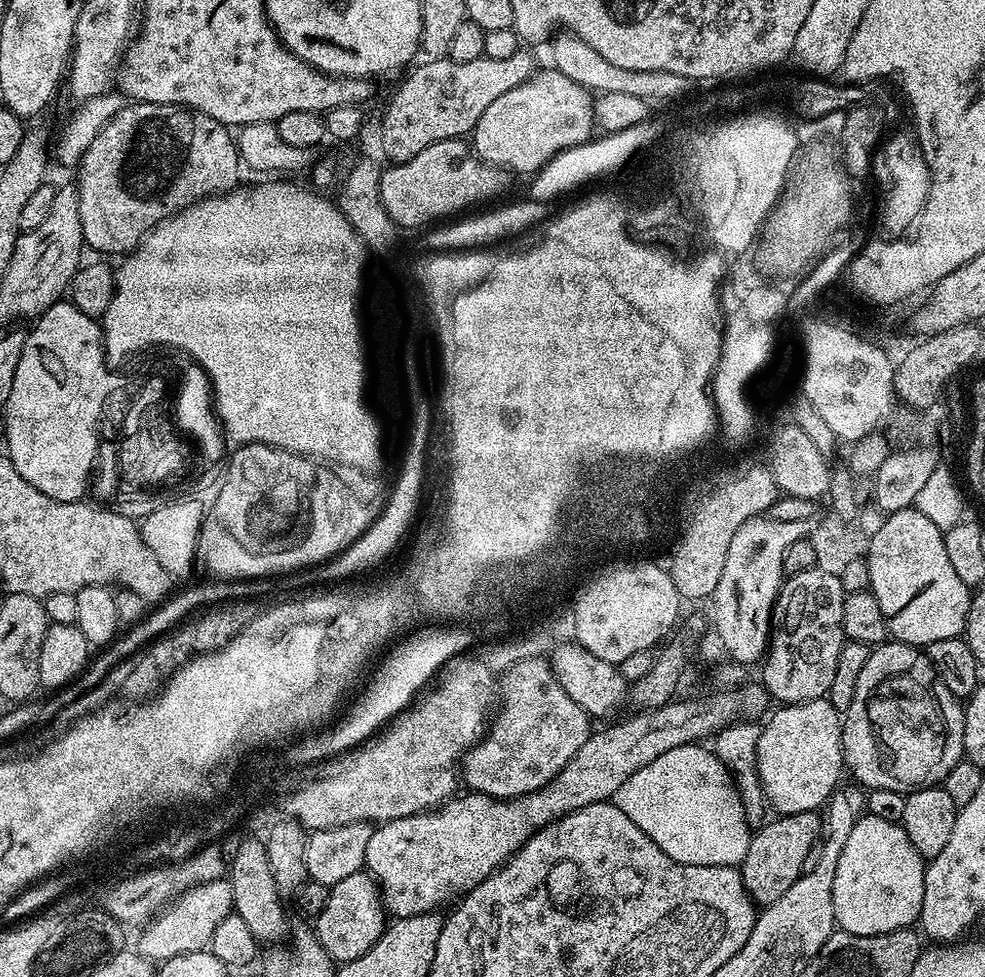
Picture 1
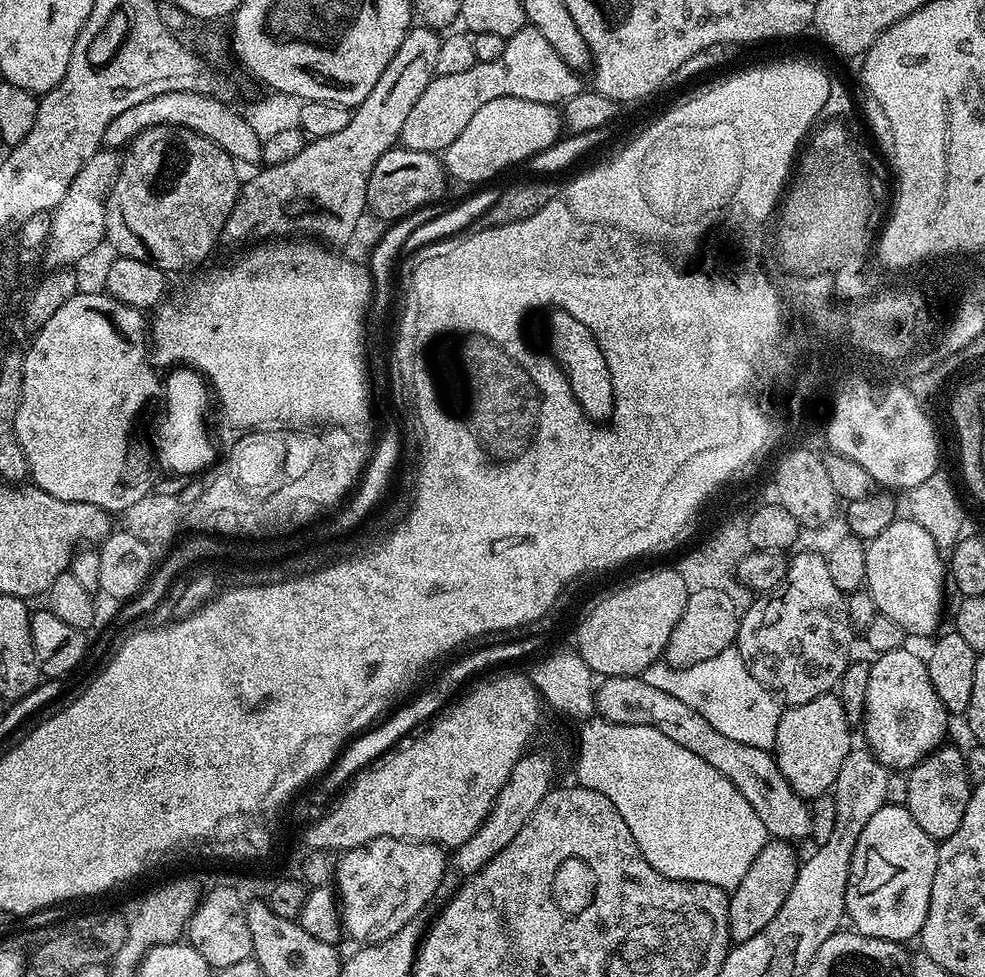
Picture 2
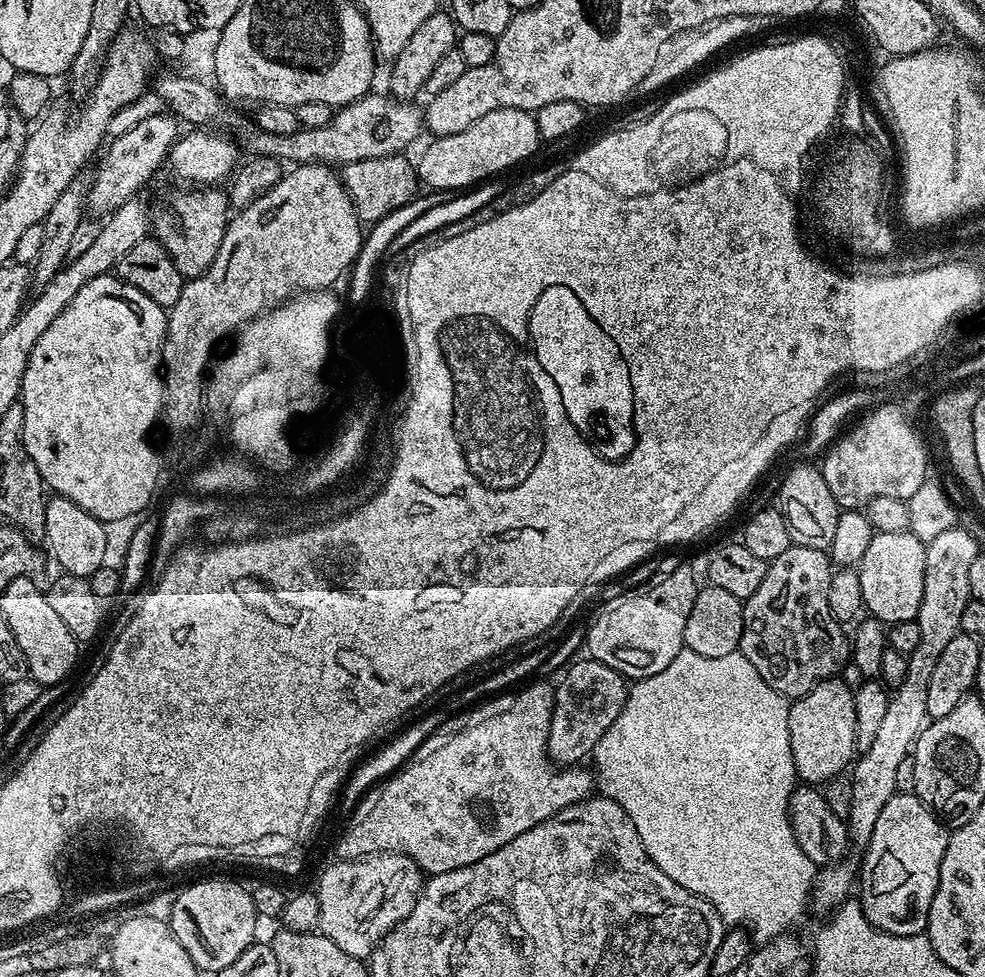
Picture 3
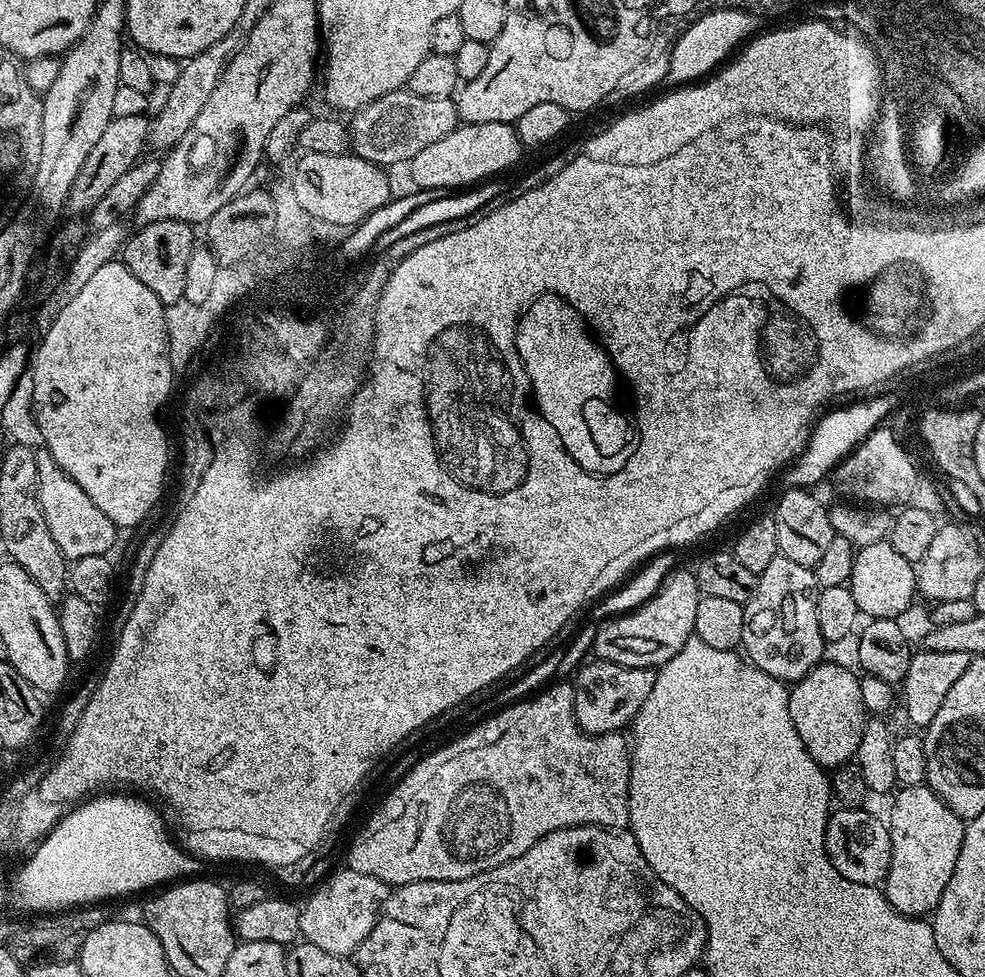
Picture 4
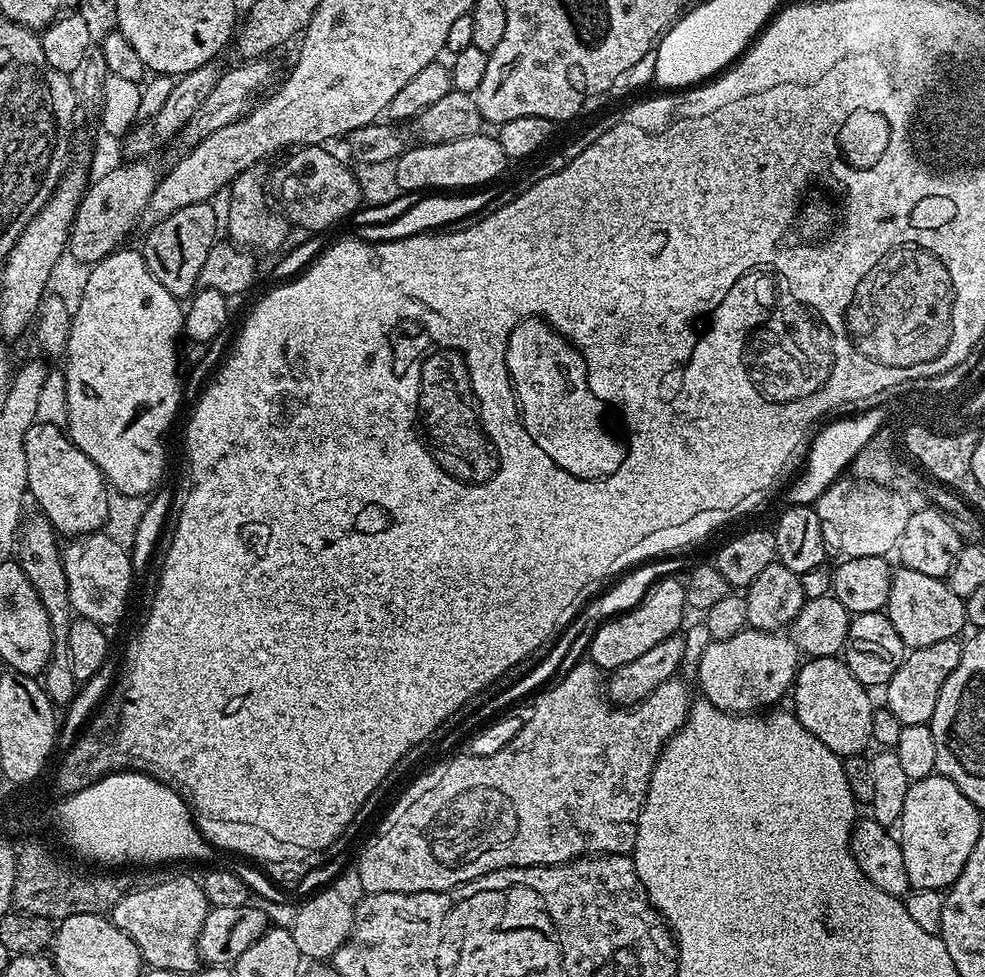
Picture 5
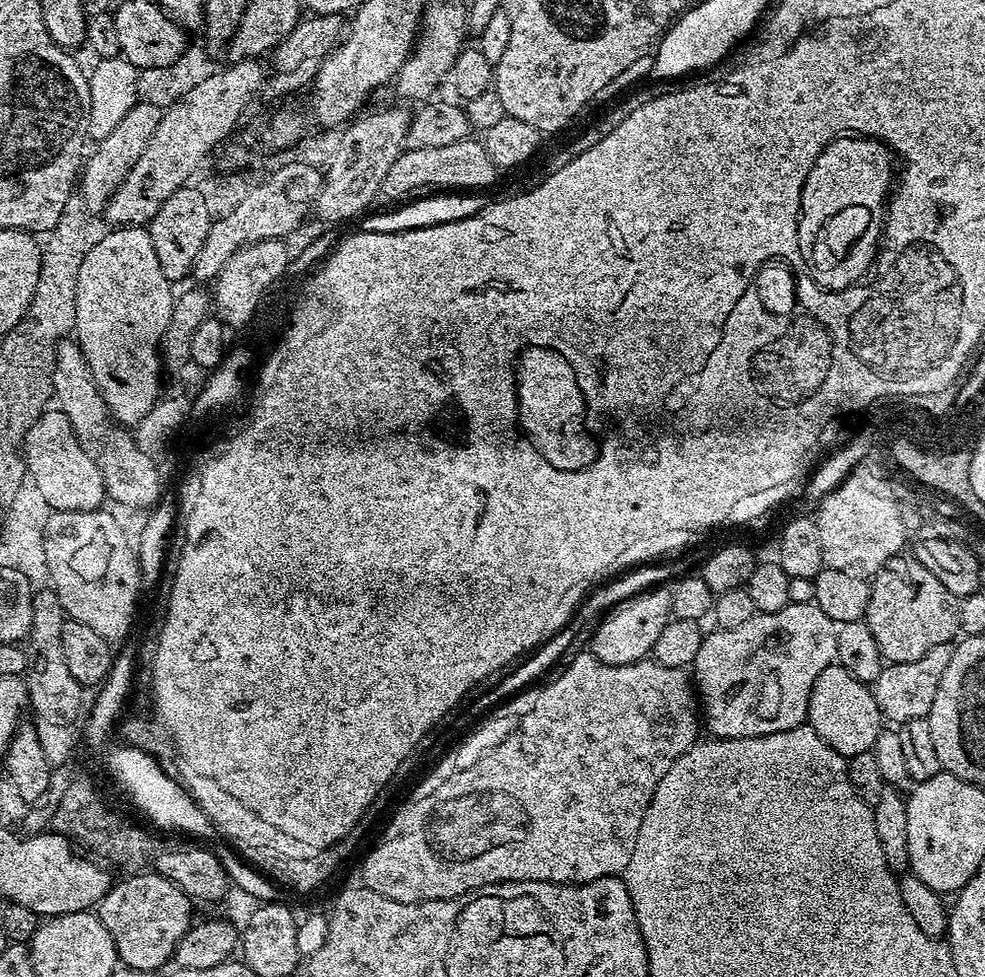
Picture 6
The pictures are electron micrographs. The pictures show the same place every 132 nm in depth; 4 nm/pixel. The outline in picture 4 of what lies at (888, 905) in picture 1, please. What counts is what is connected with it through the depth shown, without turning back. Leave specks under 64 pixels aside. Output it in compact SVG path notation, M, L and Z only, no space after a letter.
M927 783L901 787L892 798L892 809L886 815L892 853L882 891L894 910L904 916L924 918L935 912L942 890L946 890L946 882L954 874L966 824Z

